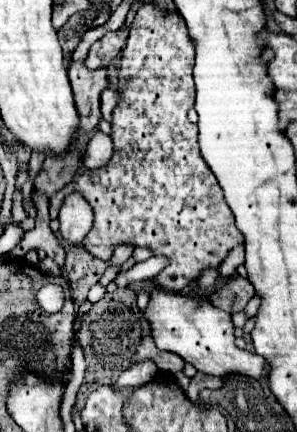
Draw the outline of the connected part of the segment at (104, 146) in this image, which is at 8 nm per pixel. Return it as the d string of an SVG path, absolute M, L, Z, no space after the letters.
M93 134L89 144L87 144L87 152L85 152L85 160L83 166L93 170L93 168L101 168L109 162L109 158L113 156L113 142L107 134Z

